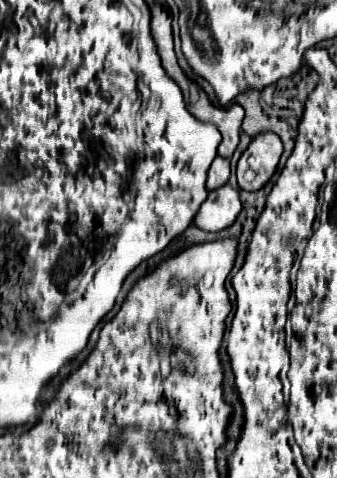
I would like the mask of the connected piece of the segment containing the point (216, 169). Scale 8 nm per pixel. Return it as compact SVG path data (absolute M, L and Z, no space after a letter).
M216 157L208 171L208 189L218 189L228 183L230 177L230 161L224 157Z

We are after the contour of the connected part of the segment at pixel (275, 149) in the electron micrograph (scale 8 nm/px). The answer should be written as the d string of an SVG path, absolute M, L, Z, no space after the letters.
M260 133L242 153L236 175L238 185L244 191L262 189L274 175L278 161L282 157L282 141L276 133Z

